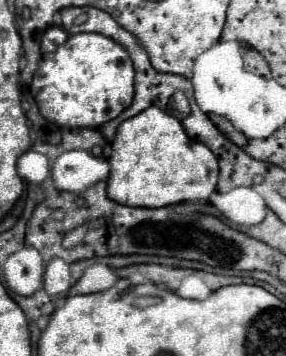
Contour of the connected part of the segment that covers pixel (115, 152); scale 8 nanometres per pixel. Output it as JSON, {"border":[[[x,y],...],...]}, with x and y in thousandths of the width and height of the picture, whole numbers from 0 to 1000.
{"border":[[[531,298],[434,337],[392,393],[371,545],[434,579],[566,584],[629,567],[727,562],[755,534],[762,449],[727,410],[664,393],[622,331]]]}

